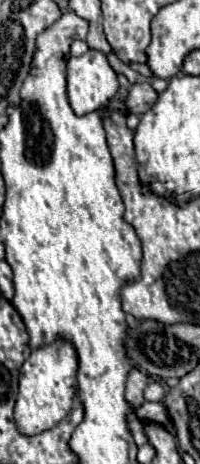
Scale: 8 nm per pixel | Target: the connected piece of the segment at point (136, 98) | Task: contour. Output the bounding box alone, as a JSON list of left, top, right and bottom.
[125,81,157,115]

